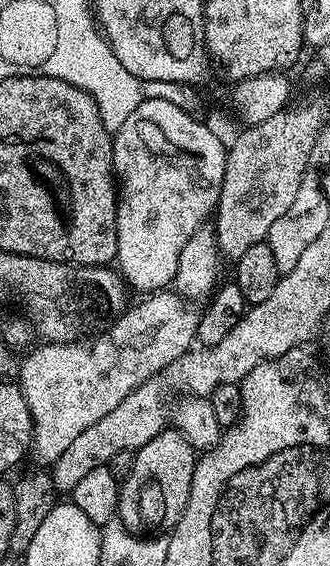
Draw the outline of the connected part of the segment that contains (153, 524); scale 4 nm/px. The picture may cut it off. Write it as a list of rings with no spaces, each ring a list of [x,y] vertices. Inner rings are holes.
[[[176,429],[163,430],[147,441],[147,445],[137,448],[131,473],[120,484],[121,496],[117,502],[116,518],[138,537],[172,531],[189,500],[198,458],[198,452]]]

